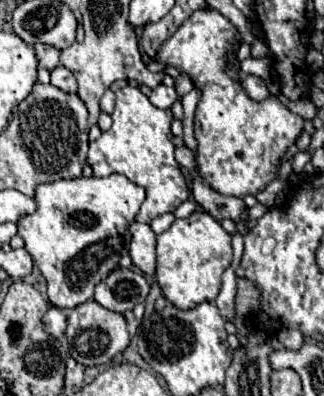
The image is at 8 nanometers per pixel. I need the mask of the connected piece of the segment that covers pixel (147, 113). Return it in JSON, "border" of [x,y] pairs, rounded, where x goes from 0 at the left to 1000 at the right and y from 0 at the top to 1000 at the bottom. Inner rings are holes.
{"border":[[[386,217],[355,232],[355,278],[343,288],[349,318],[324,338],[312,338],[293,359],[275,359],[275,389],[269,409],[287,424],[287,444],[336,444],[336,439],[380,439],[410,465],[448,475],[460,520],[435,520],[429,540],[417,545],[423,561],[466,561],[478,545],[534,535],[559,510],[583,500],[583,475],[571,465],[571,449],[552,429],[552,414],[534,394],[540,369],[522,354],[528,328],[522,313],[534,303],[528,278],[478,273],[460,247],[410,217]]]}

